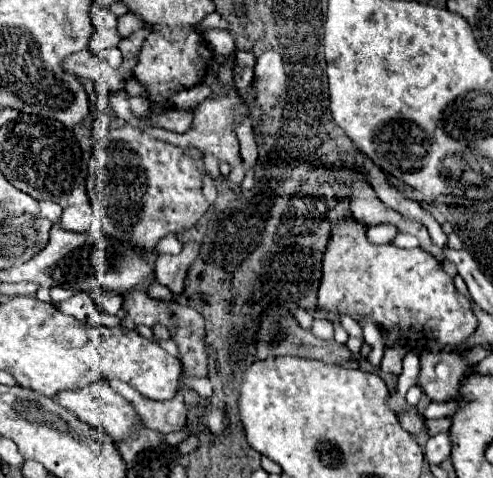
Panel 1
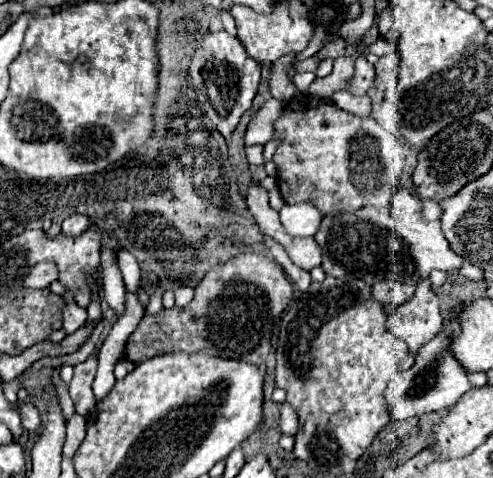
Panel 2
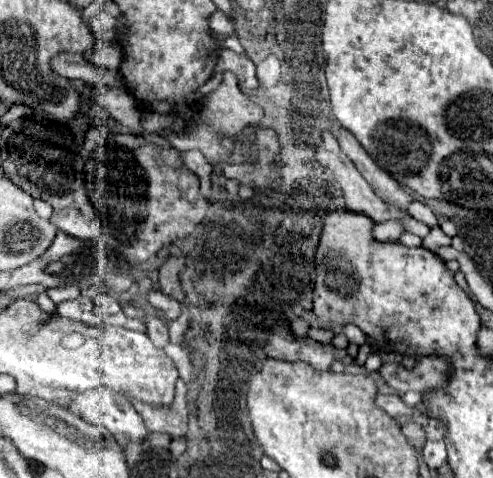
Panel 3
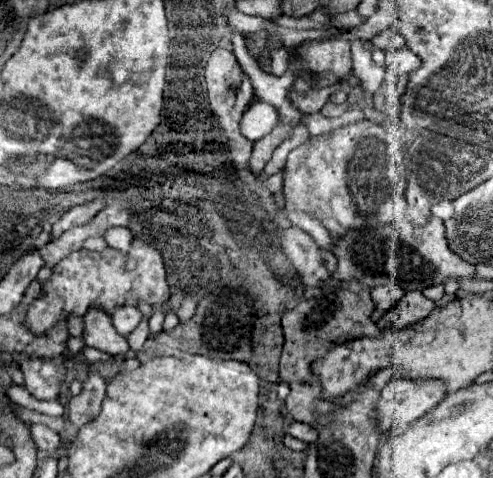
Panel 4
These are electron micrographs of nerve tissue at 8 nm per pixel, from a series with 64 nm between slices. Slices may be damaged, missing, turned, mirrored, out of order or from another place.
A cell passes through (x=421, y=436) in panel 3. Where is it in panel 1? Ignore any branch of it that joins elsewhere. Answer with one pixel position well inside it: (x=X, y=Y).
(x=412, y=422)

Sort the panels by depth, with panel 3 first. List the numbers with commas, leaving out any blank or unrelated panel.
3, 1, 4, 2

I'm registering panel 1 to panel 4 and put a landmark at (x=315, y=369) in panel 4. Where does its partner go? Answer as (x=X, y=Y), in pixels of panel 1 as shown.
(x=177, y=369)

